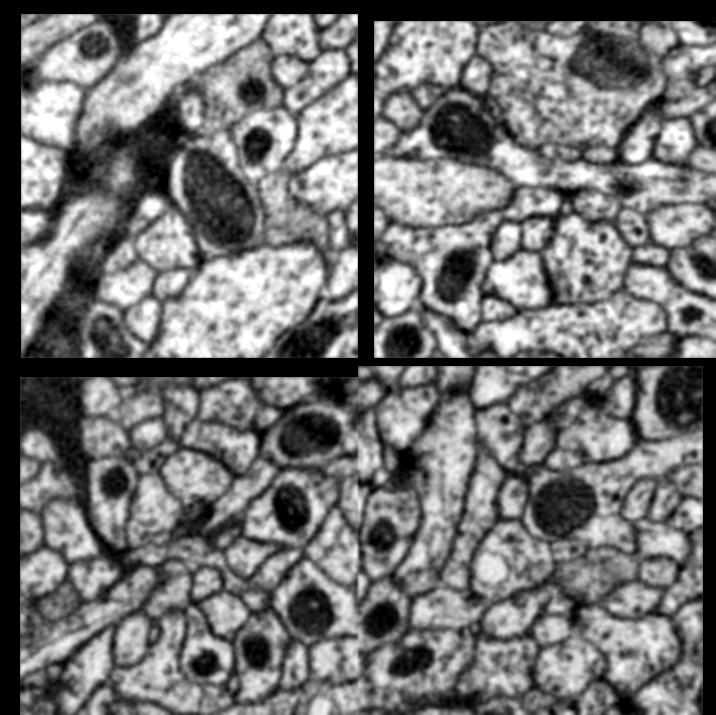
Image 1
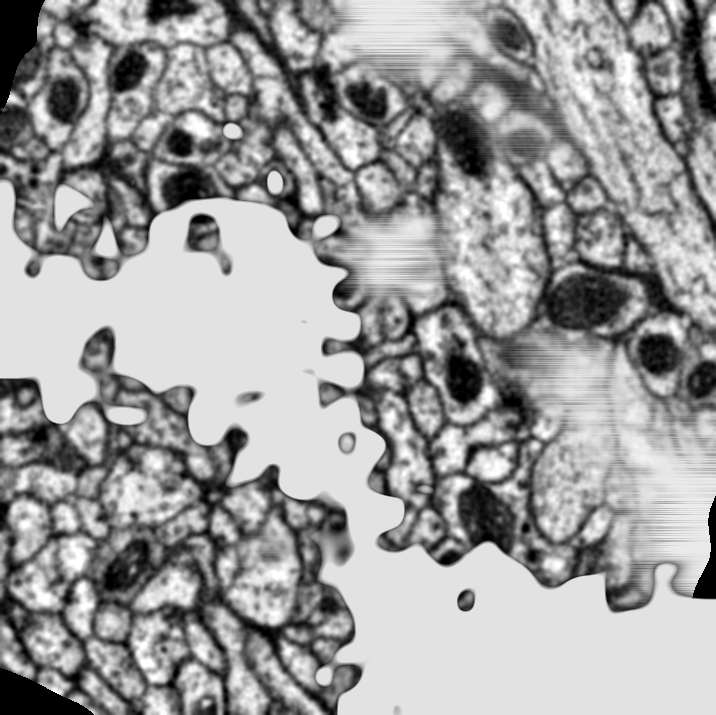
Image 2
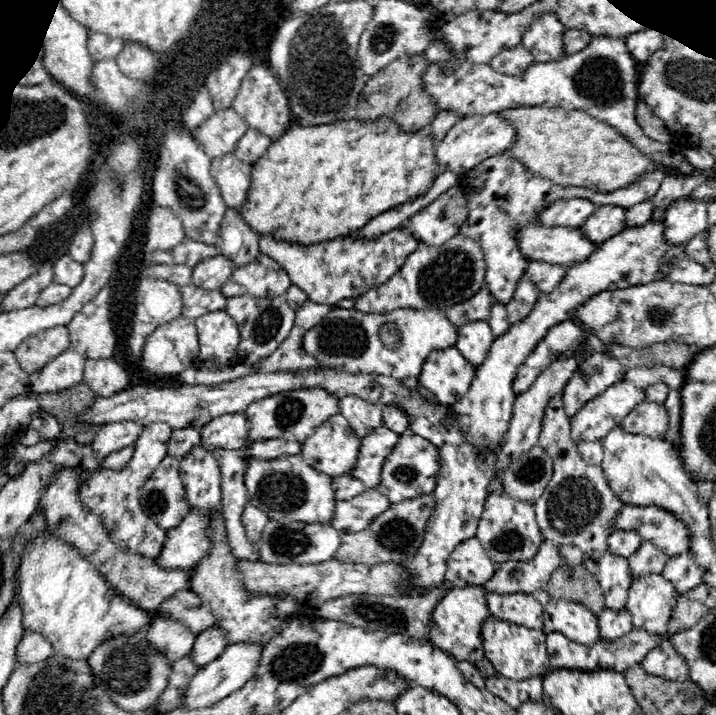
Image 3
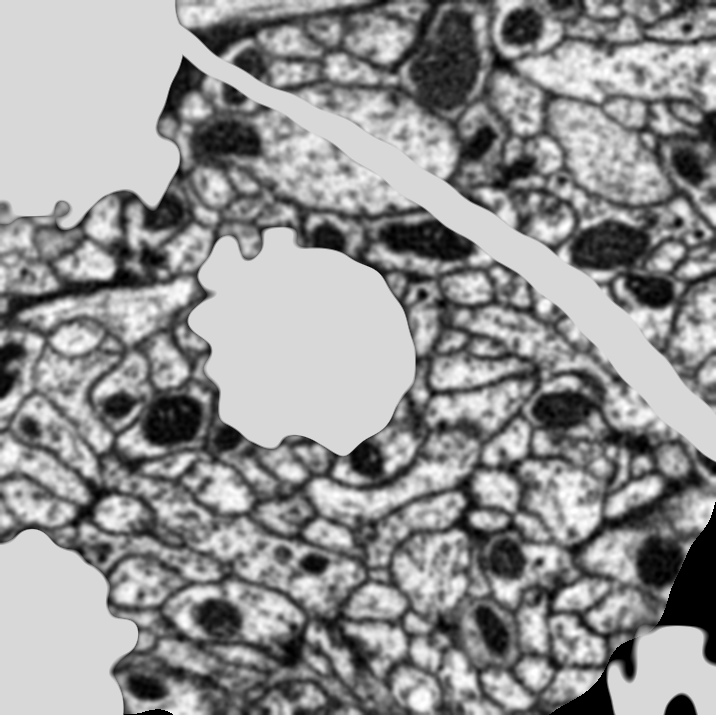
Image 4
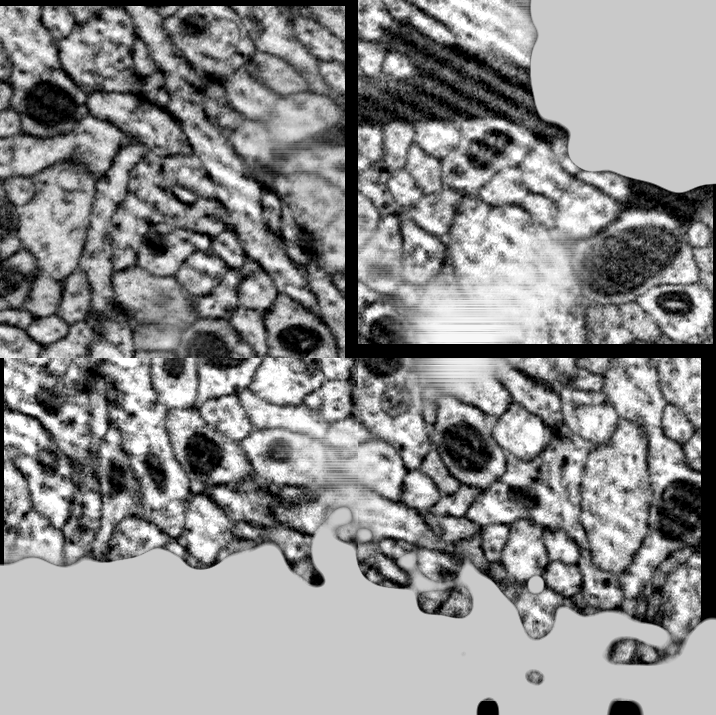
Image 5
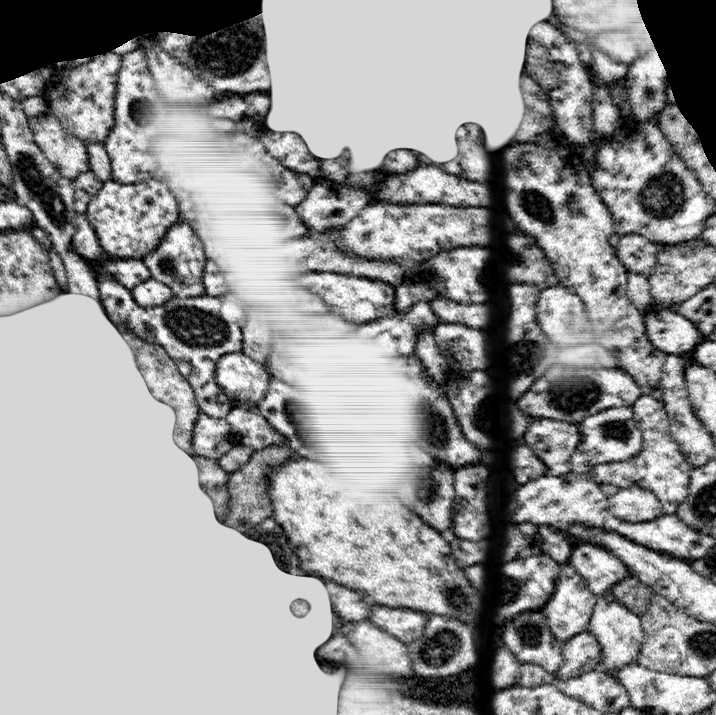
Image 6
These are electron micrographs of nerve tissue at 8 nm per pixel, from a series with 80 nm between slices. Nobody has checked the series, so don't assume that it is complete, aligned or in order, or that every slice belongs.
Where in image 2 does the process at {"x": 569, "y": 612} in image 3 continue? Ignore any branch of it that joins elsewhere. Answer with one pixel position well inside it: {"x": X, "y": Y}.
{"x": 83, "y": 601}

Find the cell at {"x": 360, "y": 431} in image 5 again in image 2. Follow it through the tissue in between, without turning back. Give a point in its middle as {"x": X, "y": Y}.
{"x": 397, "y": 375}

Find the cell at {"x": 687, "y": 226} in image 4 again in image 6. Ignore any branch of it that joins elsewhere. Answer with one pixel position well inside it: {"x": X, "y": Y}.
{"x": 191, "y": 333}

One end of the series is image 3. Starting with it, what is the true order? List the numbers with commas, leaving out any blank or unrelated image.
3, 5, 1, 6, 4, 2

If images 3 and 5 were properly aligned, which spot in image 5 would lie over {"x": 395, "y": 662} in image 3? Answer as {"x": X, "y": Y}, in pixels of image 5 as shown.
{"x": 69, "y": 493}

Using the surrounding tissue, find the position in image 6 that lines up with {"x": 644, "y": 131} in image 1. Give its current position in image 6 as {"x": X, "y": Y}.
{"x": 2, "y": 215}

